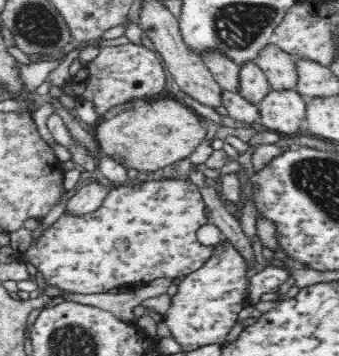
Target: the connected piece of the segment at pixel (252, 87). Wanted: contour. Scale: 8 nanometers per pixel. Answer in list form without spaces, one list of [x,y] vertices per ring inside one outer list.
[[[243,61],[237,63],[237,66],[239,66],[238,93],[257,105],[267,93],[270,93],[270,86],[263,70],[253,61]]]

